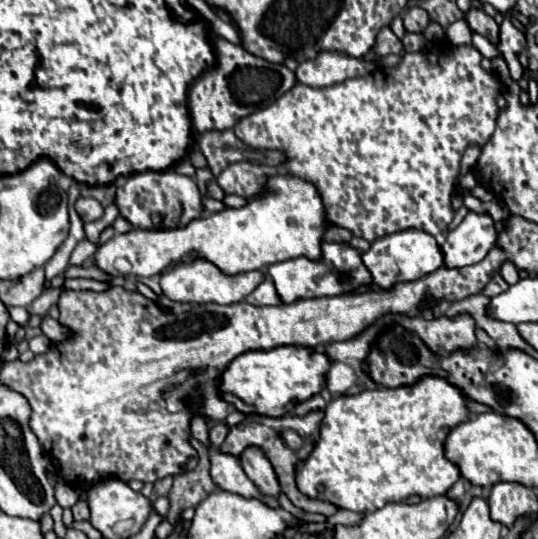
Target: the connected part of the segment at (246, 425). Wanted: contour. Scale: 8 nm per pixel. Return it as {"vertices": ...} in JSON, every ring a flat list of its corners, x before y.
{"vertices":[[313,411,309,415,303,415,303,417,295,417,295,415,283,415,283,417,277,417,277,419,269,419,269,417,261,417,261,415,247,415,239,425,235,425,225,443,219,447,221,453,229,453,233,457,239,457,243,449,247,447,259,447,267,459,271,461,277,477,279,477,279,483,283,487,283,493,291,499,293,505,297,507,303,507,305,511,311,511,311,513,323,513,327,517,335,515,339,511,337,505,329,503,329,501,321,501,321,499,311,499,307,495,303,495,299,489,297,489,297,483,295,483,295,469,301,461,305,461,309,457,309,453,313,451,317,439,319,439,319,425,323,421,323,411]]}

